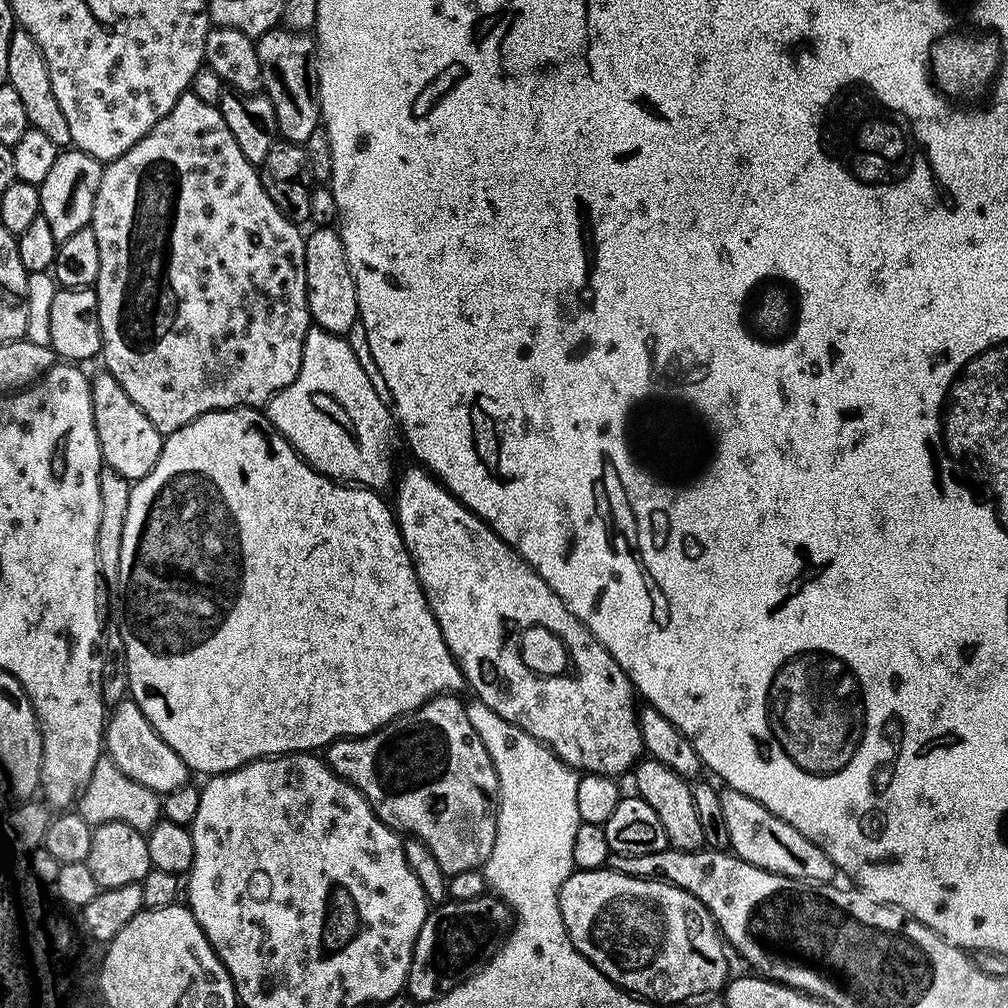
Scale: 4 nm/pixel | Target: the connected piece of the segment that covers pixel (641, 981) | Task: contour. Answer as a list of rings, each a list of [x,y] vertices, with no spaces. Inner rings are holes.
[[[607,866],[576,870],[562,882],[560,909],[570,942],[574,942],[577,950],[618,987],[642,1000],[651,1000],[653,1005],[680,1004],[695,996],[704,998],[719,993],[730,979],[730,952],[716,926],[716,919],[694,894],[668,880],[647,880],[646,877],[615,872]]]

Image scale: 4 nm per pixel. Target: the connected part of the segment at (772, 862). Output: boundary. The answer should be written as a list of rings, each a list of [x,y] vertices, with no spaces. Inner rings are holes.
[[[729,787],[720,792],[720,800],[728,827],[729,847],[740,859],[768,872],[809,883],[831,883],[835,879],[833,876],[837,875],[838,870],[830,862],[826,852],[760,802]]]

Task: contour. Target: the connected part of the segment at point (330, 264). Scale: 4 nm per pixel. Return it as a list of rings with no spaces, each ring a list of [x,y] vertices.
[[[313,227],[307,233],[304,242],[304,265],[306,266],[306,290],[308,291],[308,313],[312,315],[312,324],[321,328],[323,332],[330,332],[334,336],[344,336],[350,326],[359,317],[358,298],[356,297],[356,283],[352,277],[350,266],[346,262],[346,250],[342,246],[342,238],[335,227]]]

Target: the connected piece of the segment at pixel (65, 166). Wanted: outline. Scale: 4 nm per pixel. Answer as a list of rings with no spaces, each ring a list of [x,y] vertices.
[[[64,150],[57,155],[54,166],[50,166],[50,174],[46,174],[44,181],[38,185],[40,215],[46,218],[46,222],[50,222],[50,230],[56,241],[70,238],[72,234],[78,234],[78,230],[91,225],[94,198],[98,194],[103,173],[104,164],[85,152]]]

